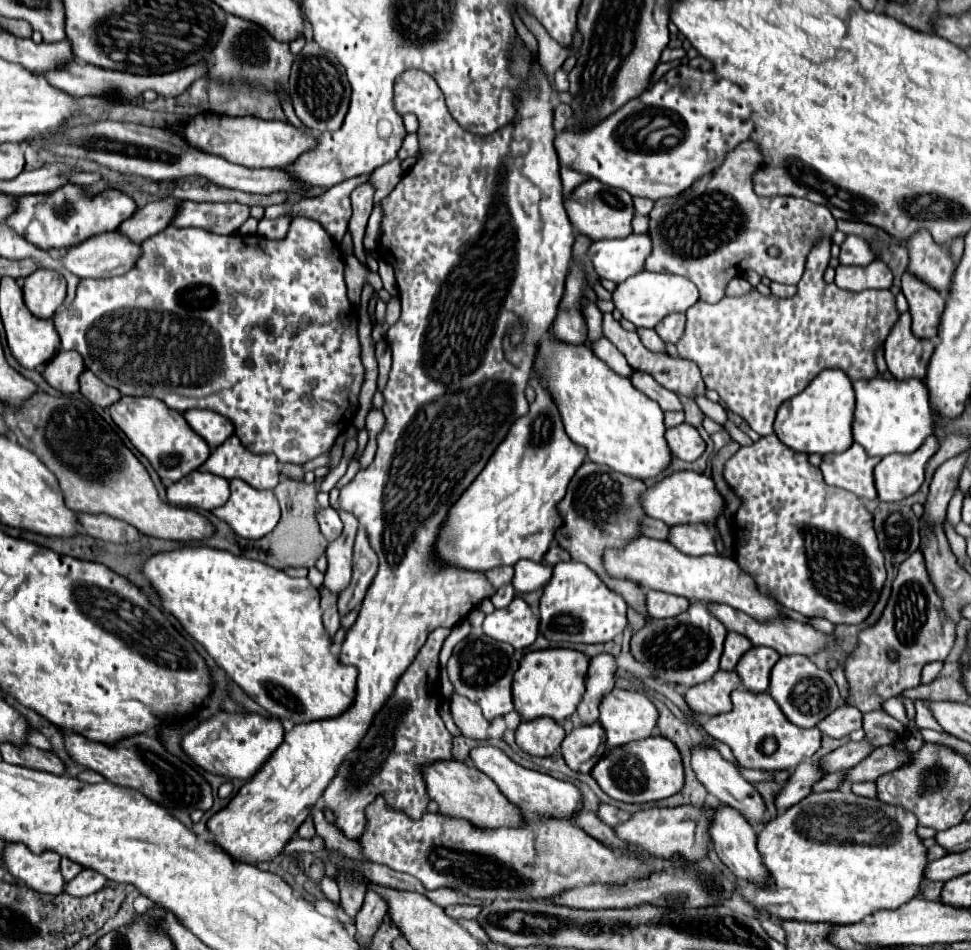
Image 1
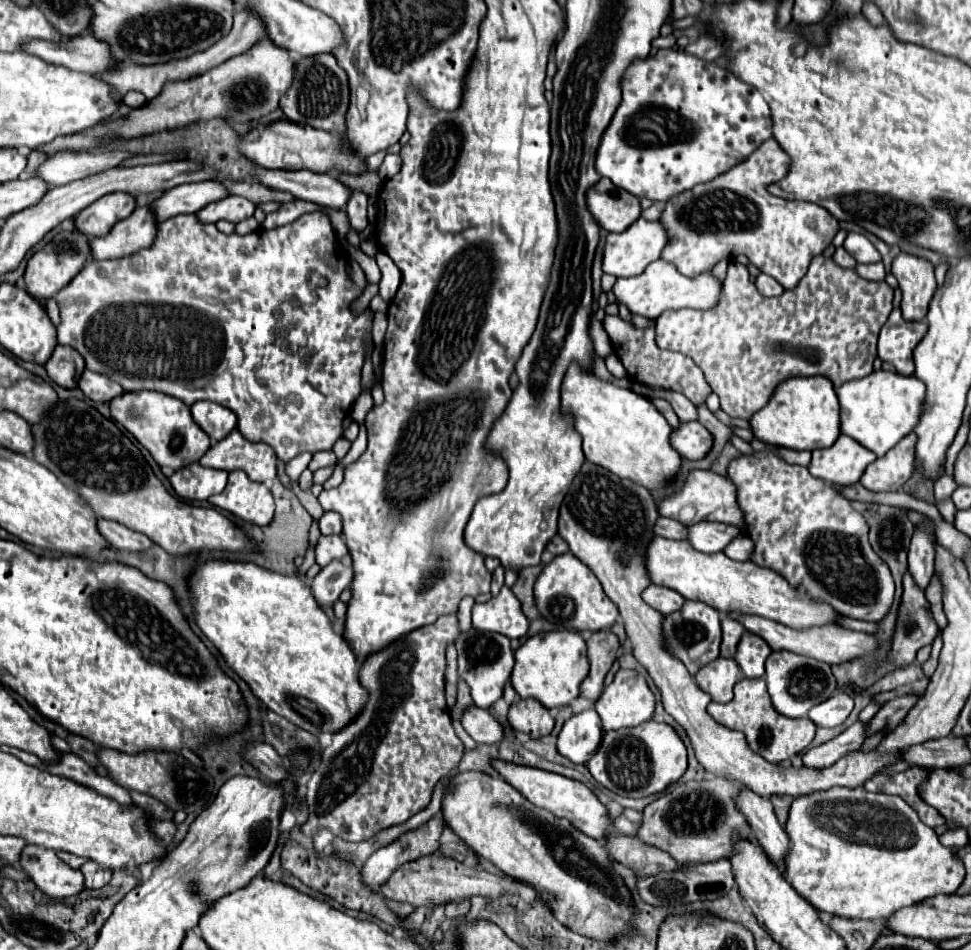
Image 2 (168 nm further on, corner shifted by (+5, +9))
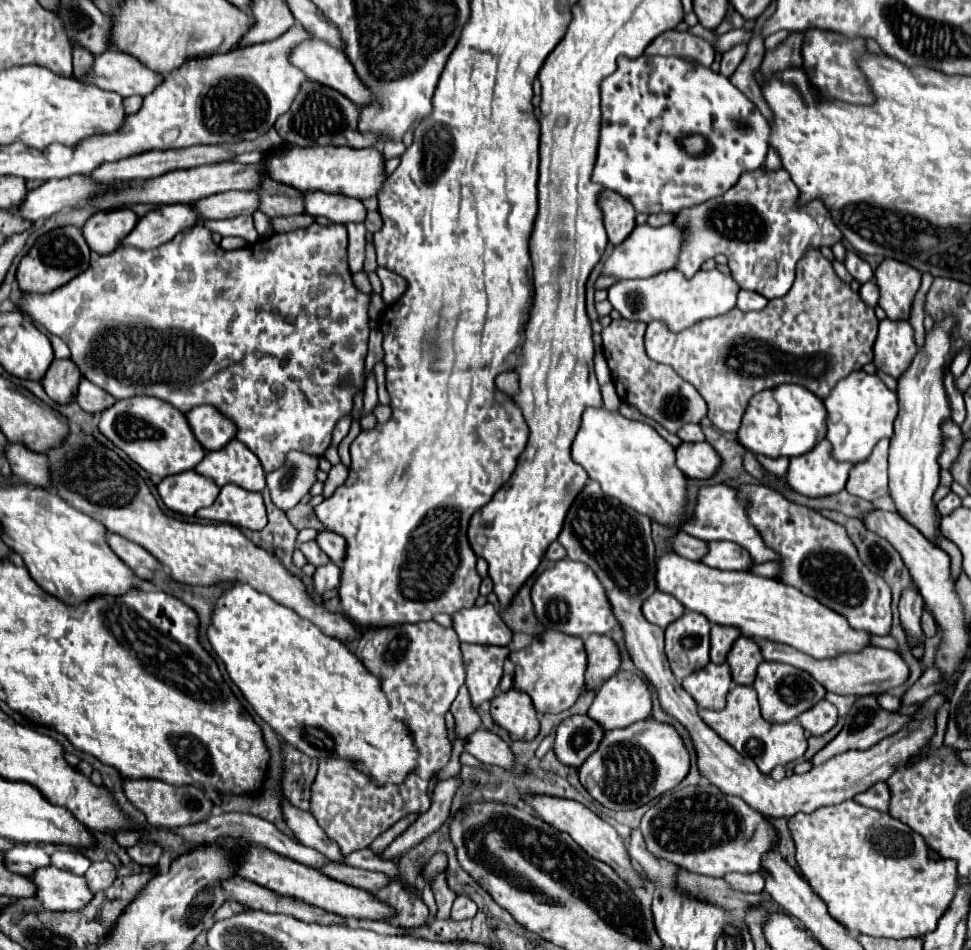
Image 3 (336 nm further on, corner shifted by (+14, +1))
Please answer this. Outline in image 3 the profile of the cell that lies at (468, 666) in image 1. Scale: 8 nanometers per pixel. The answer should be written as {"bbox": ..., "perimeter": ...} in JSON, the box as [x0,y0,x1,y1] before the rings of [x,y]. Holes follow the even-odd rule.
{"bbox":[461,643,509,709],"perimeter":[[[461,643],[461,653],[467,671],[467,689],[471,703],[477,709],[481,703],[491,701],[497,695],[503,661],[509,655],[509,647]]]}

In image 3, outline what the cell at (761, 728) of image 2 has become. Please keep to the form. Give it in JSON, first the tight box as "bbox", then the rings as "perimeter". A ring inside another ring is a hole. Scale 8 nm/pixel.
{"bbox":[699,687,807,773],"perimeter":[[[733,687],[727,695],[727,705],[721,711],[709,711],[709,709],[699,709],[699,717],[719,735],[723,737],[729,745],[733,745],[743,757],[751,757],[761,773],[771,773],[777,765],[787,765],[795,759],[799,759],[805,749],[807,749],[807,737],[803,727],[797,721],[789,723],[767,723],[761,717],[759,711],[759,701],[757,693],[753,687]],[[755,739],[755,749],[749,749],[749,741]]]}

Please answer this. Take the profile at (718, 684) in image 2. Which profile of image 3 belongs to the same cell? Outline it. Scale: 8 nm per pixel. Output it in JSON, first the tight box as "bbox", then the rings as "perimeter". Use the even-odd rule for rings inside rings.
{"bbox":[681,663,733,711],"perimeter":[[[709,663],[707,667],[697,669],[689,677],[685,677],[681,685],[697,701],[699,707],[719,711],[725,707],[725,697],[733,681],[727,663]]]}

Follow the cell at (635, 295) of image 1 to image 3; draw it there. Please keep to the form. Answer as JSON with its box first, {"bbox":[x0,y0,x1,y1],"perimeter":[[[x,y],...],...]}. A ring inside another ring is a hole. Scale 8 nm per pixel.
{"bbox":[609,269,741,331],"perimeter":[[[669,269],[647,279],[617,281],[609,287],[609,303],[623,315],[623,319],[643,323],[661,319],[669,325],[671,331],[681,331],[699,319],[709,319],[731,311],[735,307],[739,289],[741,287],[733,281],[733,277],[723,275],[717,269],[697,271],[691,279],[685,279],[677,269]]]}

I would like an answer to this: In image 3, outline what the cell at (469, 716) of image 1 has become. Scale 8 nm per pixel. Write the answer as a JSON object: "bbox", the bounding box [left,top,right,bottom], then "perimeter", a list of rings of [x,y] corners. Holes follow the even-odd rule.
{"bbox":[465,729,513,769],"perimeter":[[[477,729],[465,739],[465,751],[477,757],[481,763],[499,765],[505,769],[513,767],[513,753],[509,745],[497,735],[487,729]]]}

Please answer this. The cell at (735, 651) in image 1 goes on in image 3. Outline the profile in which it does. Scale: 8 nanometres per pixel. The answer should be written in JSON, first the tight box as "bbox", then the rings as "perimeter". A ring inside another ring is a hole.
{"bbox":[711,625,741,663],"perimeter":[[[711,625],[711,661],[723,663],[729,649],[733,647],[735,639],[741,635],[735,627],[723,627],[723,625]]]}

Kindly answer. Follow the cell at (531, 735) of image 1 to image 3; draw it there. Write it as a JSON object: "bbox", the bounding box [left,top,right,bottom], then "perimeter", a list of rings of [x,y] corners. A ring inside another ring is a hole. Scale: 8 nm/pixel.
{"bbox":[491,689,539,741],"perimeter":[[[509,689],[491,701],[493,721],[521,741],[533,741],[539,735],[539,719],[529,695]]]}

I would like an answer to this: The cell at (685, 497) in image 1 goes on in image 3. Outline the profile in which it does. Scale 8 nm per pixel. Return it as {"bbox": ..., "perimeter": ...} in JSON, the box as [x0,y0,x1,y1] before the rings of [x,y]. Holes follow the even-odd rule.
{"bbox":[681,483,777,563],"perimeter":[[[721,483],[721,485],[705,485],[705,487],[699,487],[699,491],[697,491],[697,505],[695,505],[693,517],[687,519],[681,525],[681,529],[685,533],[697,537],[697,539],[703,539],[703,541],[721,541],[721,539],[723,541],[733,541],[733,543],[741,545],[743,549],[747,549],[755,563],[777,561],[777,555],[763,545],[763,539],[757,535],[755,527],[745,517],[745,507],[737,499],[735,489],[729,487],[729,485],[723,485]]]}

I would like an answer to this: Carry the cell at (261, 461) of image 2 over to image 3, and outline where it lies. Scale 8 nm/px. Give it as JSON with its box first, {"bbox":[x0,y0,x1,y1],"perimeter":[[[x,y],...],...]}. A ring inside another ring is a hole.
{"bbox":[195,439,265,491],"perimeter":[[[231,439],[223,449],[209,451],[195,467],[197,473],[213,479],[219,487],[235,483],[247,491],[265,489],[265,471],[259,459],[237,439]]]}

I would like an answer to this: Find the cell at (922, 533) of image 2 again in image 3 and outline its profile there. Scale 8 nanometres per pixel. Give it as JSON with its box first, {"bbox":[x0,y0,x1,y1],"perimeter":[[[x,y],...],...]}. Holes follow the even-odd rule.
{"bbox":[899,587,923,637],"perimeter":[[[917,587],[905,589],[905,593],[901,595],[901,601],[899,601],[899,615],[901,615],[901,625],[903,625],[905,633],[909,633],[913,637],[923,637],[923,631],[919,627],[921,611],[923,611],[923,597],[919,595]]]}

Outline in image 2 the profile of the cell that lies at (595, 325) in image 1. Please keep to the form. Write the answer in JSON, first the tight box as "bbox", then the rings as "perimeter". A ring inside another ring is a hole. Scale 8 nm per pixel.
{"bbox":[590,319,612,359],"perimeter":[[[592,319],[592,325],[590,325],[590,333],[592,333],[592,341],[594,341],[594,347],[596,347],[596,353],[598,357],[606,359],[606,355],[612,353],[612,345],[610,345],[610,339],[608,335],[604,333],[604,327],[600,321]]]}

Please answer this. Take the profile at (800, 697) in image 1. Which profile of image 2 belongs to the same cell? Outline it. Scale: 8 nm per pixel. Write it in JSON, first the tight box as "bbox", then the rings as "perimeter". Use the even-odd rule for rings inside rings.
{"bbox":[764,651,836,717],"perimeter":[[[776,651],[766,659],[764,679],[768,683],[768,693],[772,697],[774,709],[786,717],[808,715],[808,711],[814,705],[826,701],[836,691],[836,679],[832,675],[830,665],[816,661],[816,659],[810,659],[810,657],[790,653],[790,651]]]}

